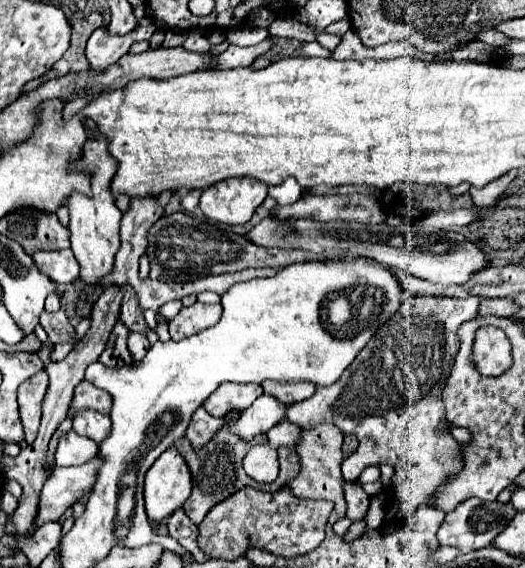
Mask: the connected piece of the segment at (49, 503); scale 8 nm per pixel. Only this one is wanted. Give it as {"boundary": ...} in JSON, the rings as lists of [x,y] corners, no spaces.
{"boundary":[[[95,459],[79,467],[57,467],[43,485],[39,497],[37,525],[59,519],[71,505],[75,505],[81,497],[91,493],[91,481],[95,481],[95,469],[99,469],[99,461]]]}

